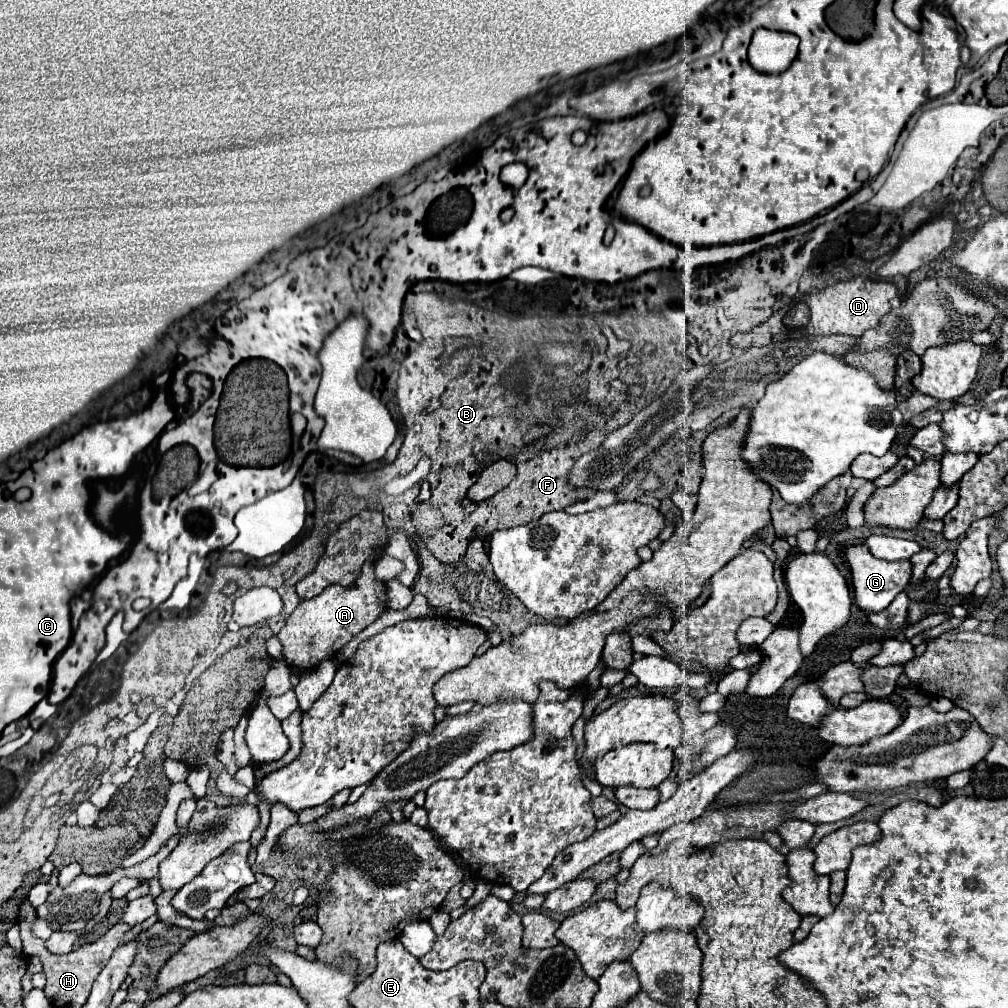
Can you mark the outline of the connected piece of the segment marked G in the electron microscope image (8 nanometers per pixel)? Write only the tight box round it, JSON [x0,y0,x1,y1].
[844,544,912,612]

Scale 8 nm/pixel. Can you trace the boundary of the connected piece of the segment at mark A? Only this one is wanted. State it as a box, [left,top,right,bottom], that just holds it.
[276,562,386,670]

